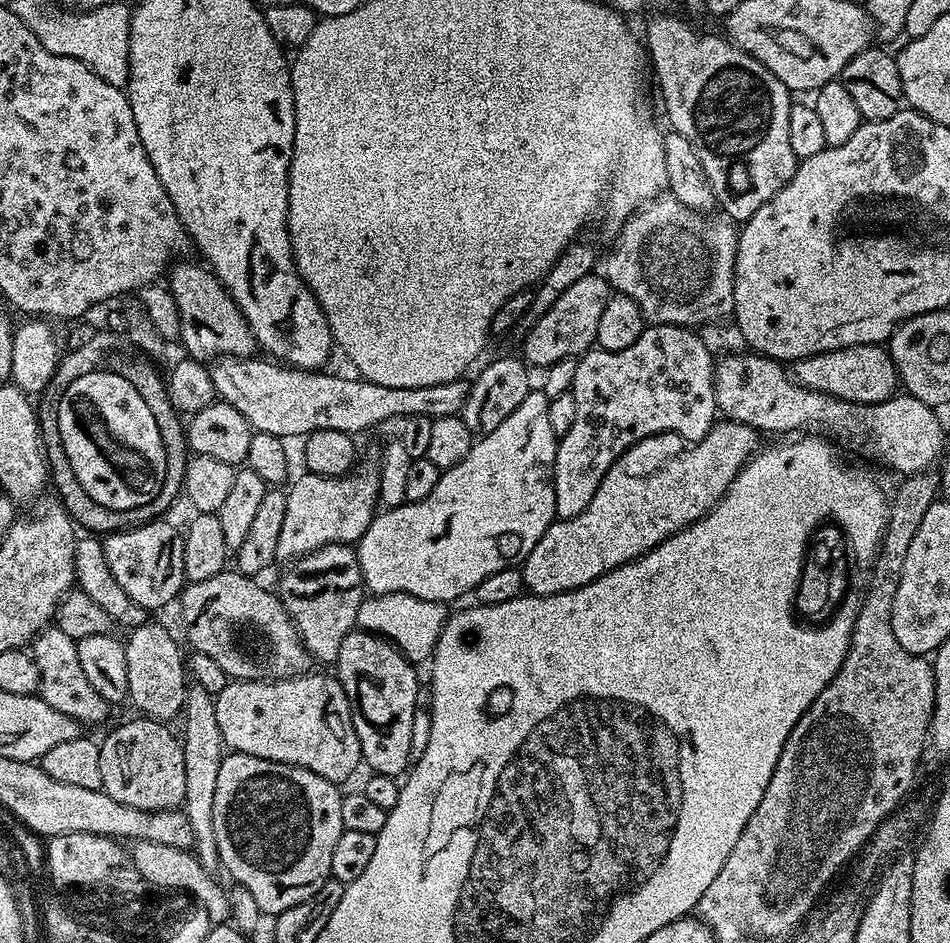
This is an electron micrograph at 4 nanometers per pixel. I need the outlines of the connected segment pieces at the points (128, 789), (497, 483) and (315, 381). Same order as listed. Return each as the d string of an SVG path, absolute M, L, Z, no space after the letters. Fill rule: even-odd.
M147 718L128 720L120 724L105 740L99 741L102 758L102 790L110 794L117 802L126 806L138 806L138 810L161 812L167 808L179 809L184 803L186 794L185 759L183 758L182 740L171 732L167 723Z
M529 390L526 398L522 398L518 410L514 410L514 414L510 414L510 418L506 418L506 422L502 422L502 426L498 426L498 430L490 430L490 434L479 437L473 443L470 454L466 454L466 458L462 458L462 462L441 471L438 486L434 486L434 490L430 490L430 494L426 494L426 498L409 500L399 504L396 508L384 508L383 511L372 517L366 534L362 534L362 538L355 545L364 587L369 593L381 596L391 592L405 592L414 594L414 598L426 598L430 602L447 605L448 600L456 600L459 596L466 595L467 592L468 595L475 593L478 582L482 582L482 578L490 578L490 574L498 574L498 570L523 565L530 550L534 550L534 546L538 546L538 538L542 538L542 534L546 534L548 527L557 519L554 506L554 494L556 493L554 490L554 462L556 461L558 437L554 426L550 426L549 399L543 390Z
M217 356L211 361L210 371L214 390L223 403L234 406L252 429L266 434L274 434L281 438L297 436L303 438L318 430L342 430L349 434L364 432L383 420L392 420L395 416L407 418L410 416L454 416L463 413L464 403L472 389L467 379L438 382L438 386L418 386L417 388L395 388L394 386L378 386L363 378L351 380L348 376L331 376L328 370L303 370L285 366L271 359L256 360L250 356Z

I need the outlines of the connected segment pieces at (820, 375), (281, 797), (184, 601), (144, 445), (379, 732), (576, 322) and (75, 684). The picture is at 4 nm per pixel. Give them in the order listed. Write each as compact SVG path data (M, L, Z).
M855 344L793 360L790 375L804 388L818 390L851 404L877 404L889 400L898 392L898 377L892 356L887 347L879 344Z
M232 752L225 755L218 771L218 782L214 793L214 810L213 810L213 830L217 838L218 854L223 871L228 871L235 883L246 886L250 890L252 897L258 901L261 913L267 914L274 918L282 910L290 910L290 906L298 906L298 902L306 902L329 880L332 874L330 858L334 858L334 846L338 842L340 835L345 832L342 826L342 802L340 801L342 792L333 781L322 778L305 768L290 766L282 762L270 762L266 758L254 758L250 754L241 752Z
M225 570L203 582L185 583L178 597L180 620L184 623L183 639L192 643L192 652L214 658L214 662L218 662L233 680L285 680L291 676L303 676L313 667L314 661L279 595L275 591L267 592L258 581L239 570Z
M99 370L71 382L58 406L58 429L70 466L95 502L110 510L130 510L158 494L166 472L166 452L157 423L142 394L117 372Z
M354 630L350 634L346 634L346 638L342 638L342 646L338 650L338 658L334 662L334 675L340 681L342 690L346 690L346 698L350 702L350 710L354 718L354 730L360 739L360 754L365 765L369 764L372 767L371 771L378 776L395 776L403 777L410 768L410 734L414 731L414 710L418 706L416 695L420 692L420 684L416 681L417 669L412 661L407 660L404 655L396 648L396 645L391 640L384 639L383 636L378 636L374 632L366 632L363 630Z
M591 274L578 279L560 298L536 320L536 324L523 337L523 359L529 365L537 364L540 370L554 362L579 358L596 344L598 322L606 311L606 302L614 295L614 289L603 275Z
M49 626L32 641L30 651L34 662L38 666L38 674L40 675L40 690L38 694L44 699L46 706L54 706L54 710L74 718L82 726L100 724L107 718L110 706L106 702L106 698L102 698L102 694L98 694L98 690L94 690L94 686L90 686L89 679L86 678L86 674L82 671L82 666L78 663L76 641L70 638L70 634L62 634L60 628Z

